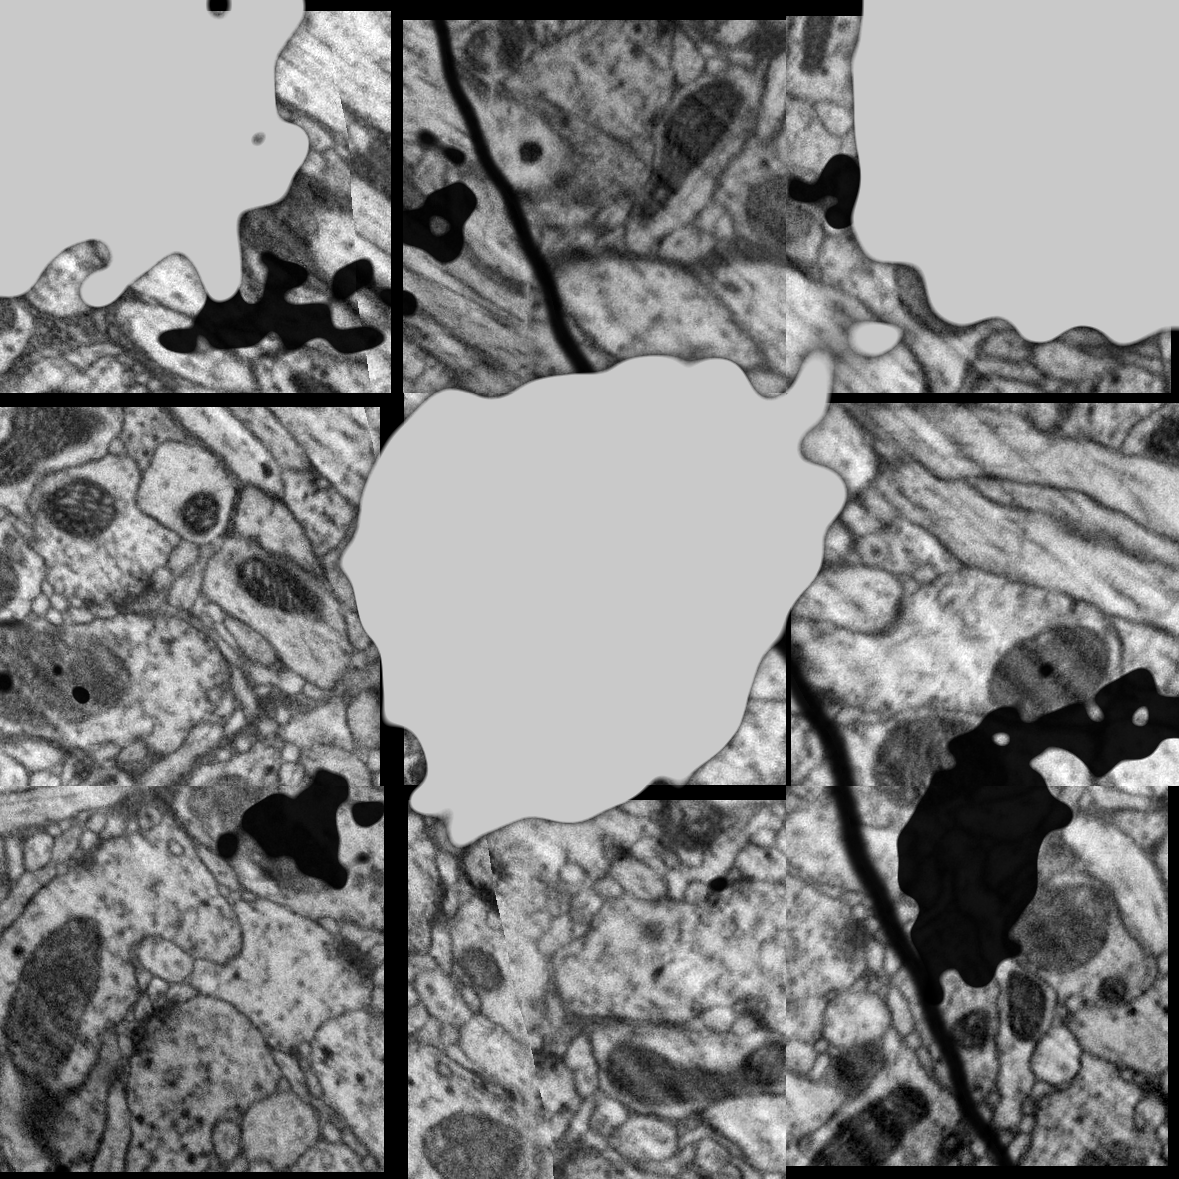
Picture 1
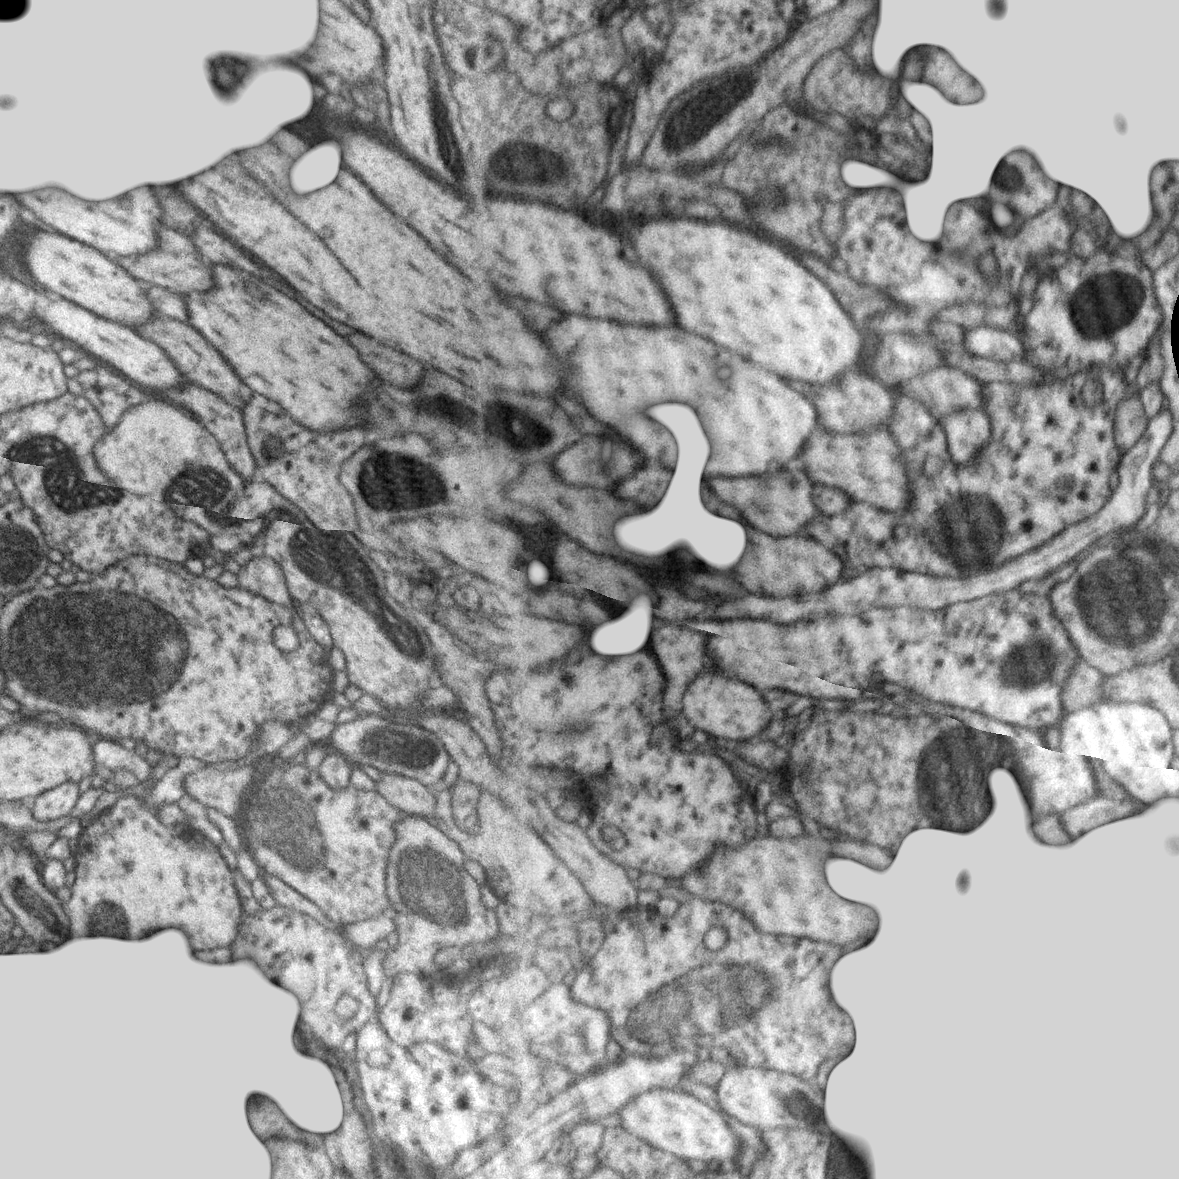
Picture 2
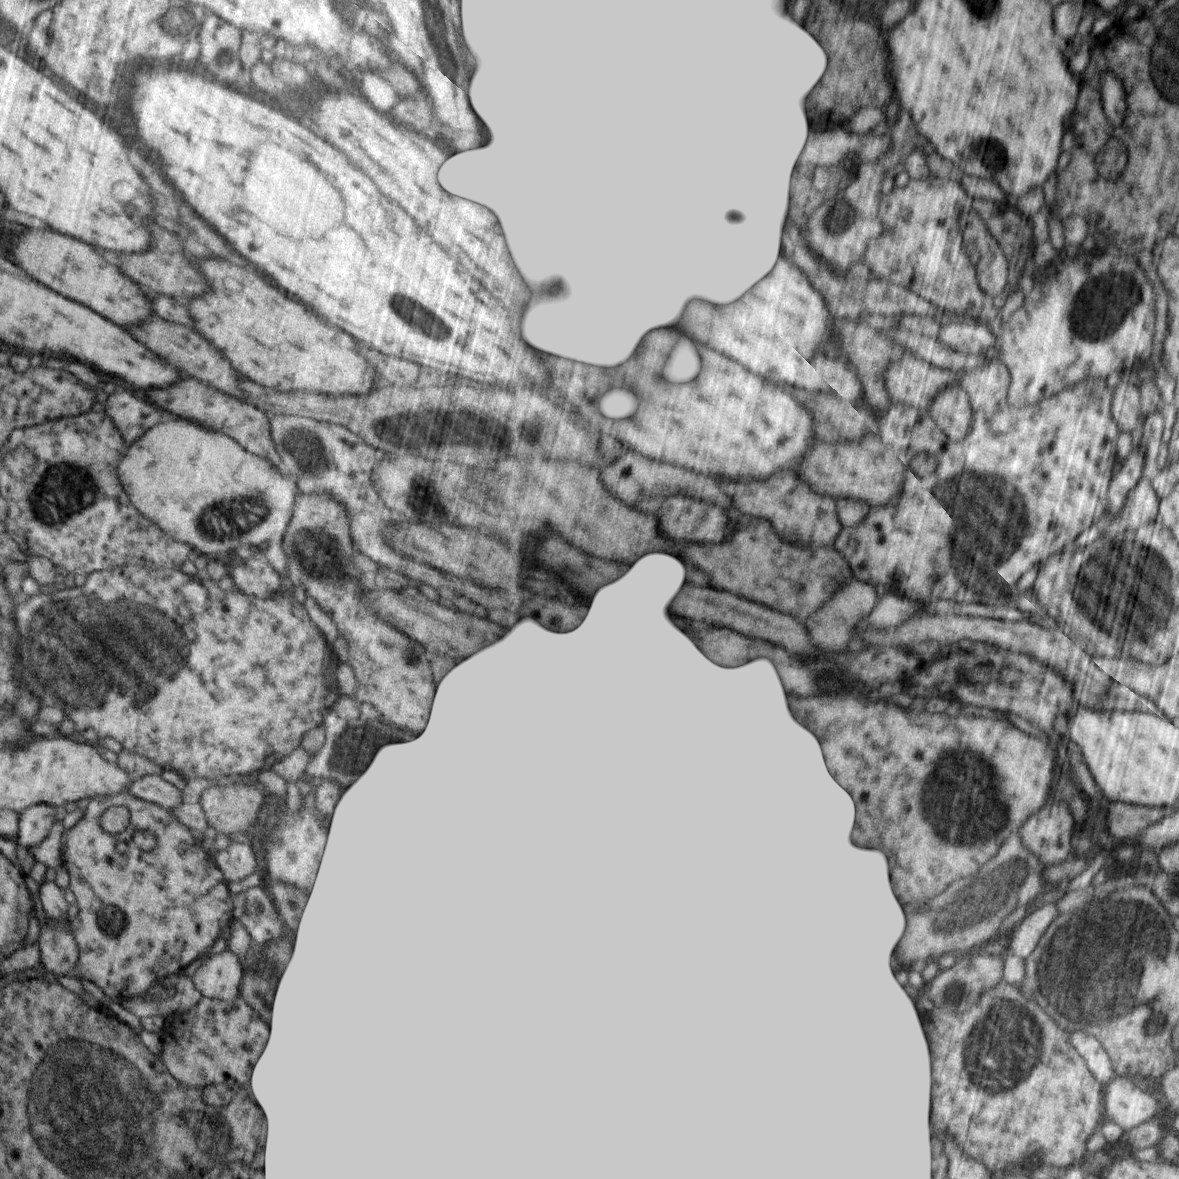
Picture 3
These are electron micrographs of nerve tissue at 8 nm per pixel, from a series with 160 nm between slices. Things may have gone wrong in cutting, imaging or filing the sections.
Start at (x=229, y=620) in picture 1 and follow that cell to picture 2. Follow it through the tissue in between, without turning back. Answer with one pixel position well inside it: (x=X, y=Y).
(x=263, y=576)

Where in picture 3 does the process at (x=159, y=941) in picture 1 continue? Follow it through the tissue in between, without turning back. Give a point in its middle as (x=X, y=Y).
(x=221, y=977)

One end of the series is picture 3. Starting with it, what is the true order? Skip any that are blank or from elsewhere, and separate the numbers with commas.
3, 2, 1

